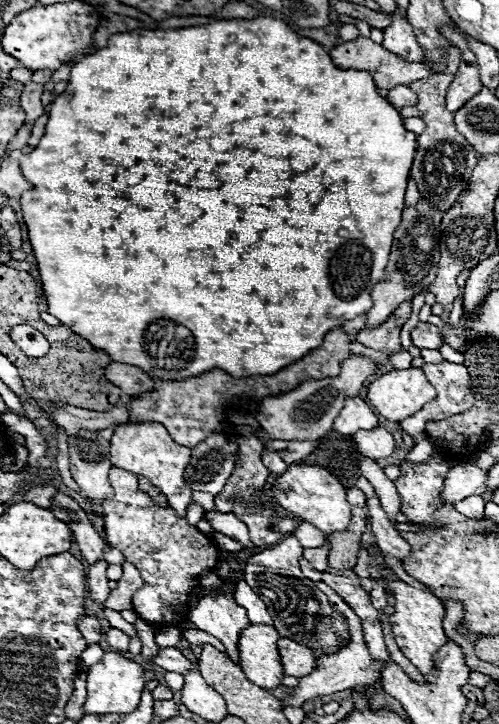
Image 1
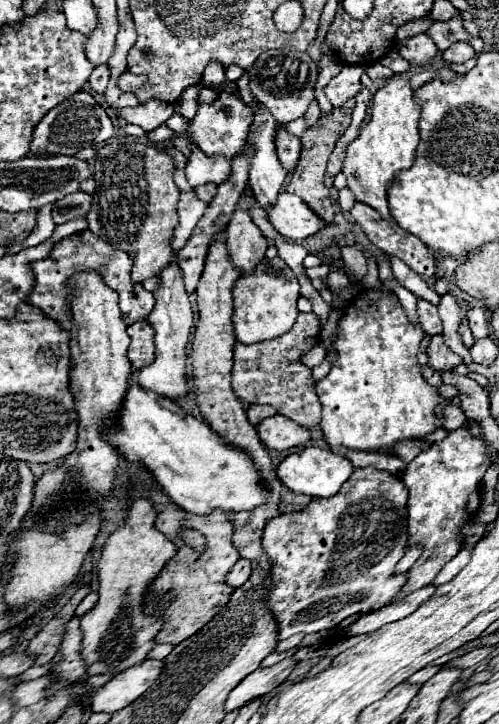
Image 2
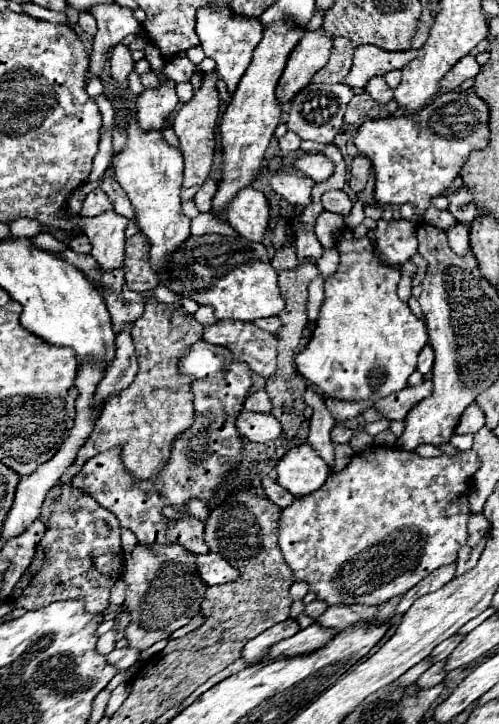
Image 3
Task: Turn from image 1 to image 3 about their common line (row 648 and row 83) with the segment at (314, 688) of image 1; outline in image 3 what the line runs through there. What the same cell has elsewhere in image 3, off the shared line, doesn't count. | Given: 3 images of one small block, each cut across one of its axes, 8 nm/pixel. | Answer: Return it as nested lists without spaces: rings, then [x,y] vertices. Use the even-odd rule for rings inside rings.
[[[360,46],[360,50],[356,50],[354,66],[342,84],[350,88],[364,88],[374,76],[386,76],[390,70],[400,70],[412,58],[416,58],[416,50],[392,54],[376,46]]]

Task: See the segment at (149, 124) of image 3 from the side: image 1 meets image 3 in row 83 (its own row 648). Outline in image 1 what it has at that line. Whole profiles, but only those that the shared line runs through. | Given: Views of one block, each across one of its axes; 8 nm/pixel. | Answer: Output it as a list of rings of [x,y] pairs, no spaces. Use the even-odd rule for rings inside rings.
[[[174,646],[170,648],[160,648],[158,656],[152,660],[156,666],[164,668],[164,670],[170,670],[170,672],[178,672],[178,674],[188,674],[194,666],[192,662],[182,654],[178,652]]]

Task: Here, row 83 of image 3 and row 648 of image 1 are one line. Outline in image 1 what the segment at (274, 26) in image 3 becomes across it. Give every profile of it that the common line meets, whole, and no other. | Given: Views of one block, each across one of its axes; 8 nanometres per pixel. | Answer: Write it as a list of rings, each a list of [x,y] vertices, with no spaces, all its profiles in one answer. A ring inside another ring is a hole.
[[[250,624],[240,636],[240,666],[250,682],[264,690],[276,690],[282,686],[284,670],[276,648],[280,634],[274,626]]]

